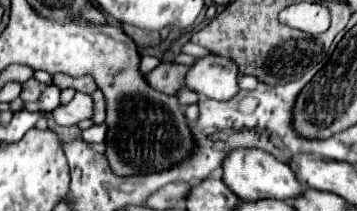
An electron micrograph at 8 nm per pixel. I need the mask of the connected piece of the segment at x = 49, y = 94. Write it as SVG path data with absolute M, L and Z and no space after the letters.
M48 86L46 88L46 92L42 94L42 98L40 98L40 102L26 102L24 106L22 106L22 110L28 110L28 112L42 112L42 110L54 110L56 106L60 104L60 88L56 88L56 86Z

